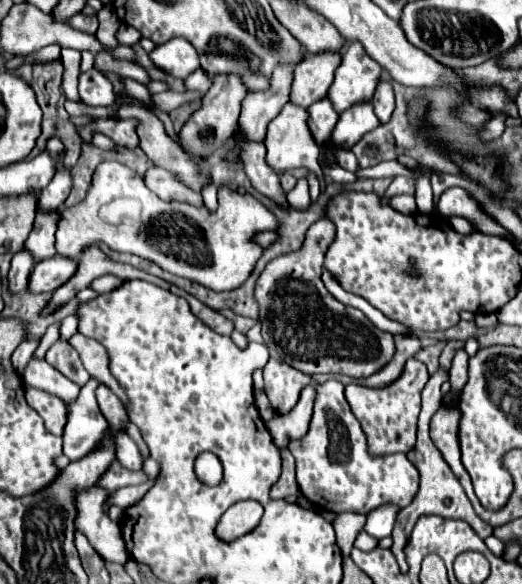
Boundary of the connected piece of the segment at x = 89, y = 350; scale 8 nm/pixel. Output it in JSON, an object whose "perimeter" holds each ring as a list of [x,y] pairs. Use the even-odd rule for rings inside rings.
{"perimeter":[[[80,333],[72,335],[70,341],[68,341],[80,355],[86,371],[90,373],[92,379],[98,379],[102,381],[104,385],[108,385],[122,401],[124,401],[124,393],[120,389],[120,385],[114,381],[114,377],[110,377],[110,371],[108,371],[108,357],[106,357],[106,349],[94,341],[94,339],[88,339]]]}

